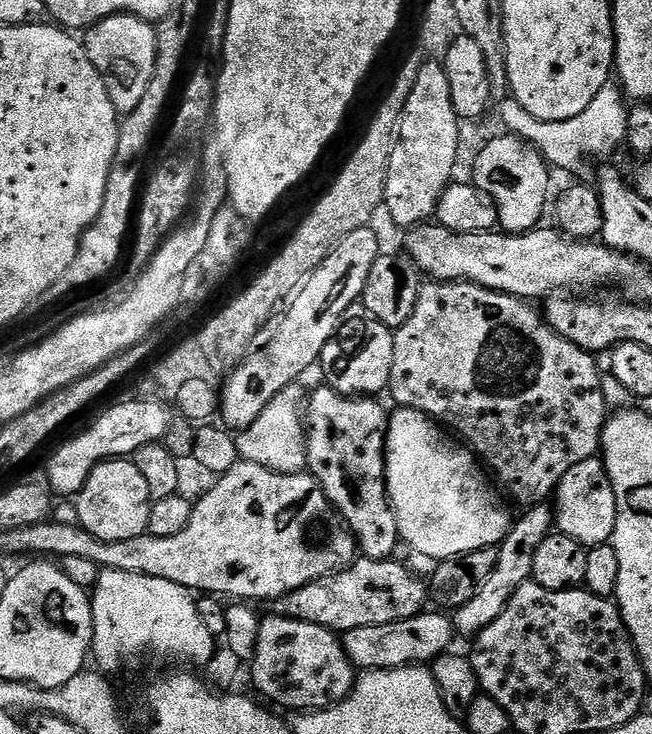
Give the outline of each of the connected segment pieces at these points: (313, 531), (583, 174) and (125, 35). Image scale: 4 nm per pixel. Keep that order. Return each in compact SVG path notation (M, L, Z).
M240 460L229 472L221 475L215 482L217 482L217 484L214 485L200 501L197 499L195 503L193 503L192 517L190 518L190 522L186 522L186 530L180 531L179 534L174 534L174 538L158 538L157 536L145 534L138 538L126 538L126 542L106 542L105 540L94 538L94 534L90 534L76 522L71 522L72 524L52 524L53 522L45 522L35 524L34 526L26 526L25 528L11 529L11 531L7 533L8 548L12 552L40 552L36 554L45 554L50 558L59 558L62 556L86 558L88 561L97 564L101 570L110 568L112 570L126 570L126 574L146 574L150 578L166 578L166 582L178 582L178 586L187 588L196 594L211 594L217 598L234 596L230 598L235 598L240 602L255 602L254 600L279 601L280 597L289 596L294 590L298 590L318 578L329 576L331 572L339 572L340 569L348 567L353 560L357 559L358 549L355 536L353 536L352 531L348 529L344 519L340 517L336 507L326 498L322 486L307 471L295 472L294 474L281 474L281 472L275 472L274 470L266 470L266 466L258 466L249 460Z
M612 82L602 86L602 90L598 90L598 95L590 101L590 106L586 106L586 110L582 110L582 114L566 118L562 122L539 120L522 107L511 107L504 108L500 112L501 122L508 127L505 129L511 135L520 136L527 144L533 144L536 151L553 169L561 168L562 171L577 176L575 179L580 182L593 179L594 168L588 165L588 160L618 151L628 139L626 122L629 105L623 91Z
M131 14L107 16L83 33L82 43L90 62L94 62L104 80L106 94L110 94L110 102L114 102L117 113L127 114L130 110L134 110L142 94L146 94L150 78L154 78L155 27L141 16Z

